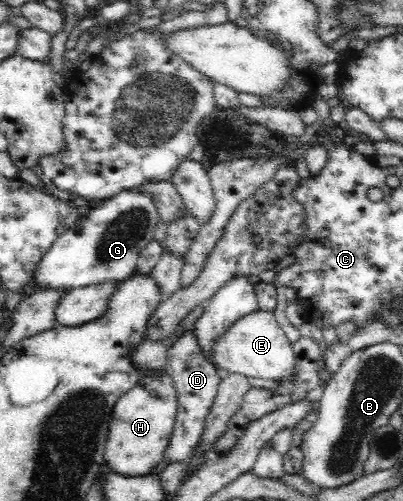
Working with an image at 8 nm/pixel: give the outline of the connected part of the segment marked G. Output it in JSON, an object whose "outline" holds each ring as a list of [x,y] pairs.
{"outline":[[[123,189],[117,195],[111,195],[109,199],[103,199],[103,203],[97,207],[89,208],[85,216],[81,216],[74,229],[67,229],[58,235],[49,251],[40,259],[36,267],[33,283],[37,282],[39,289],[55,288],[56,290],[70,291],[73,287],[87,287],[93,283],[103,283],[109,279],[124,281],[133,273],[140,251],[153,241],[153,229],[157,227],[160,215],[153,198],[136,191]]]}

